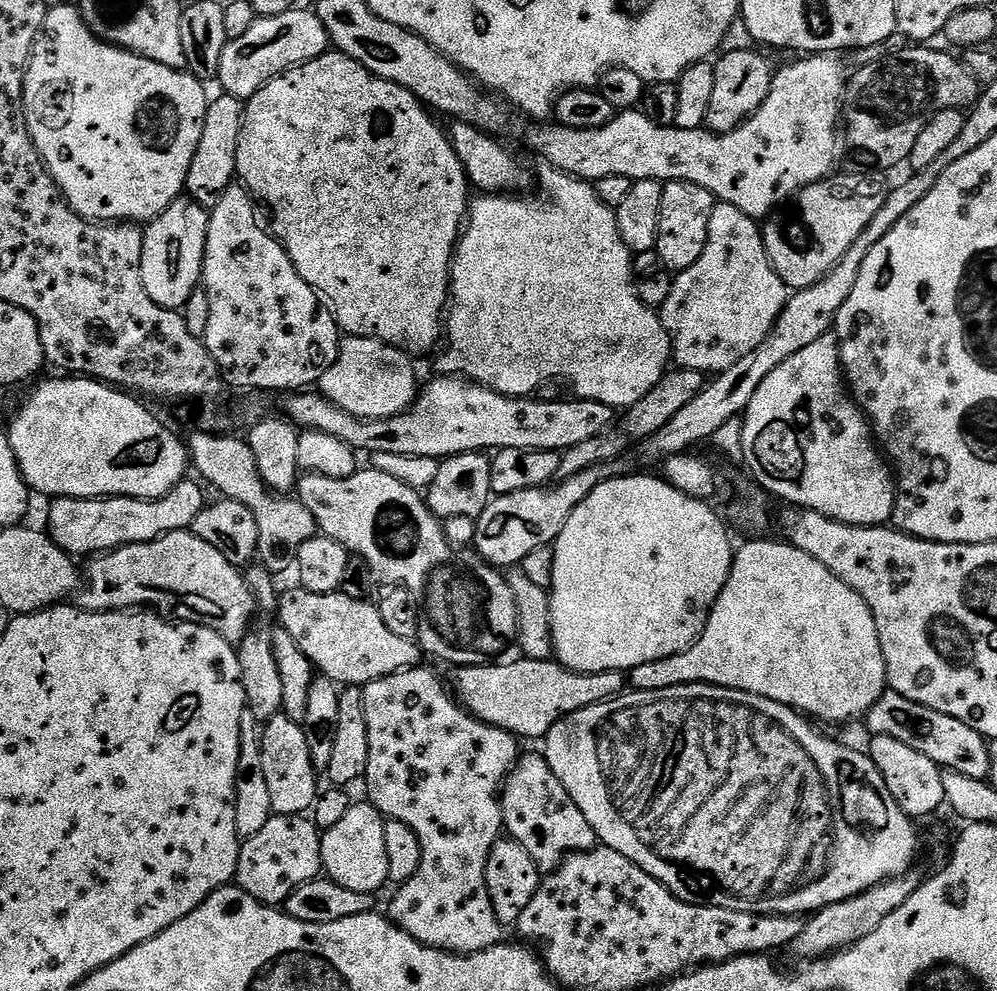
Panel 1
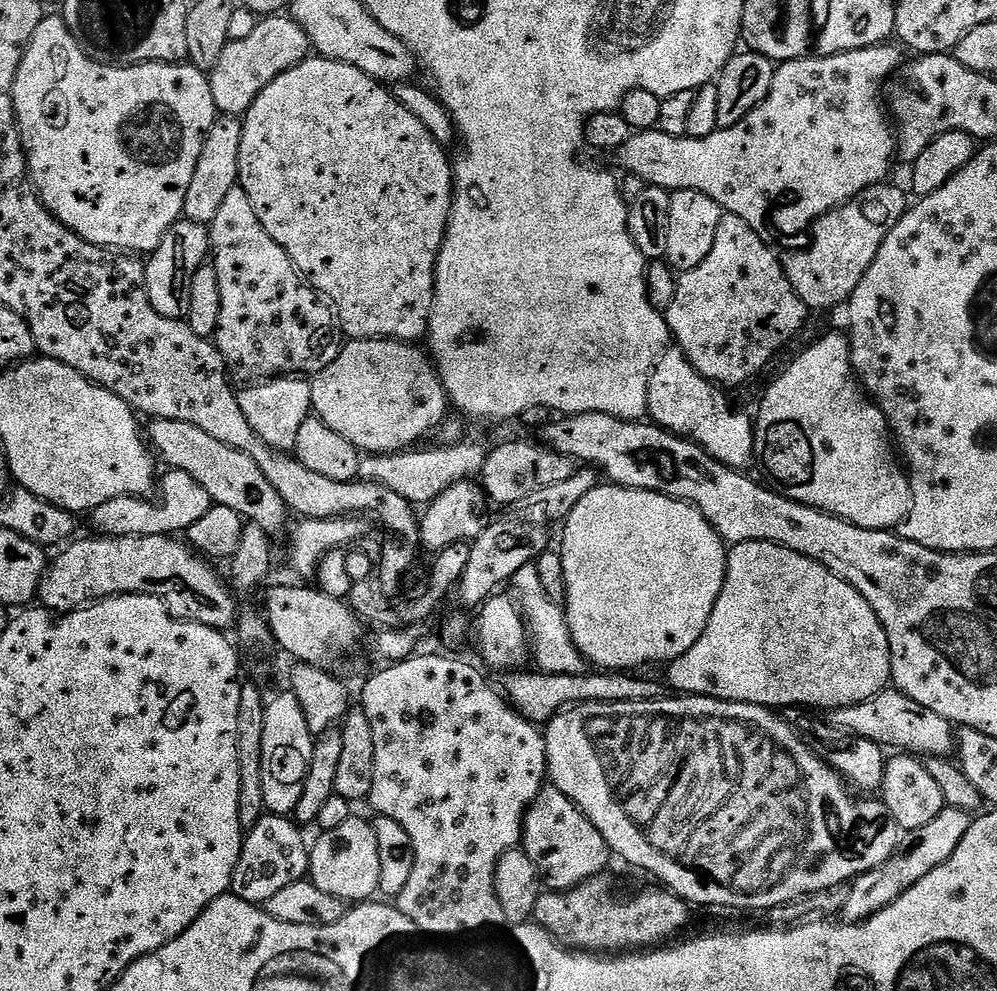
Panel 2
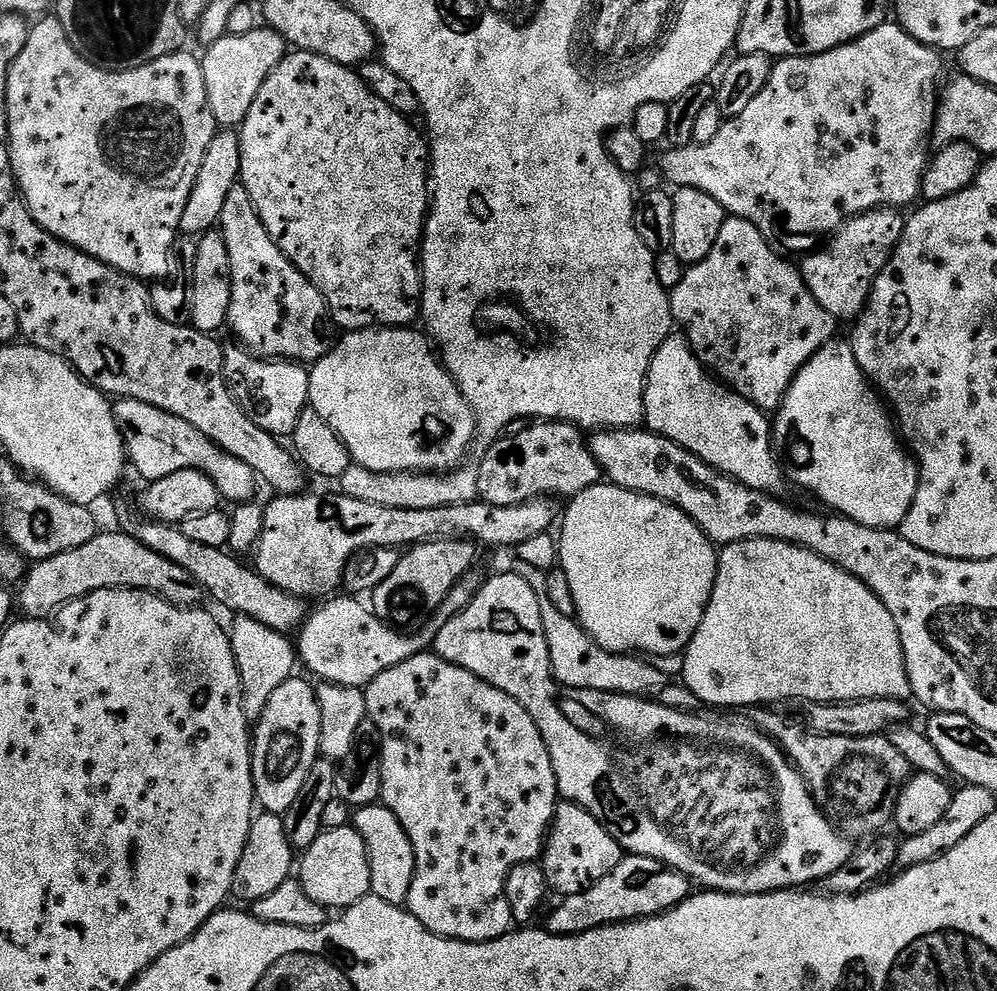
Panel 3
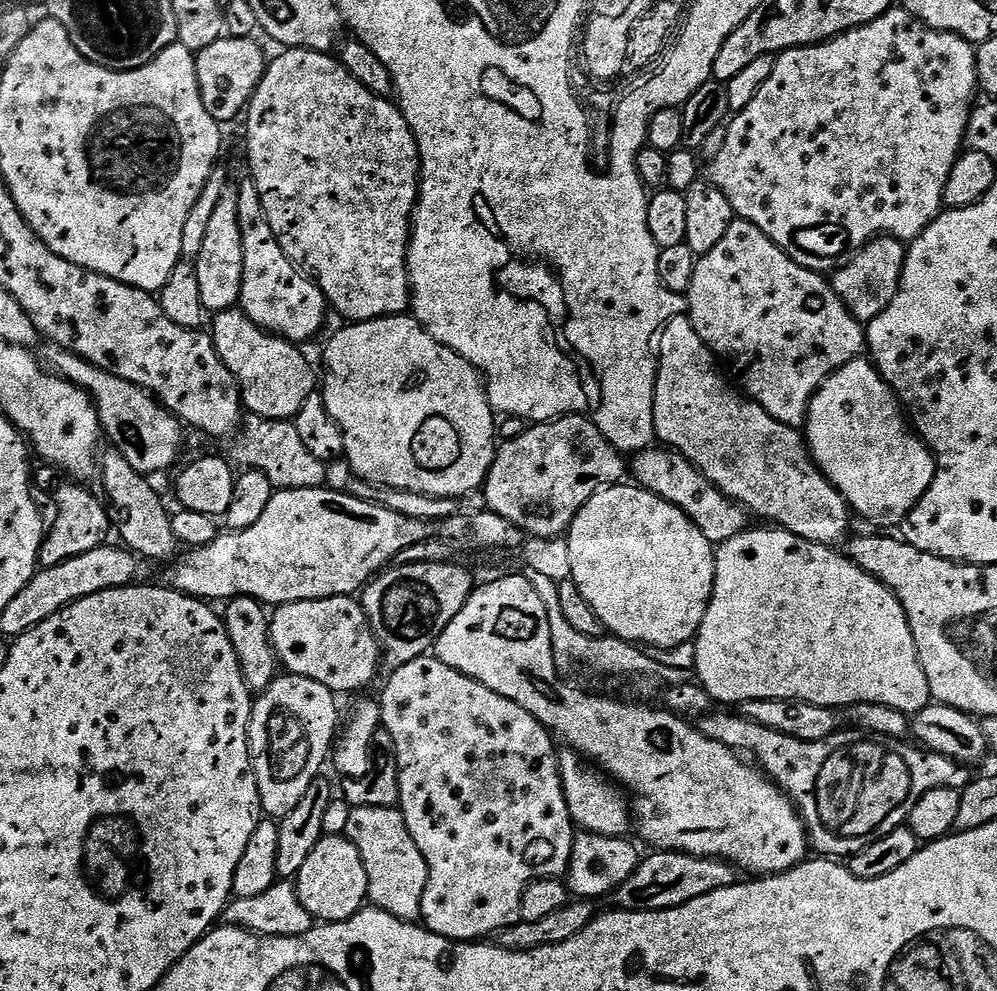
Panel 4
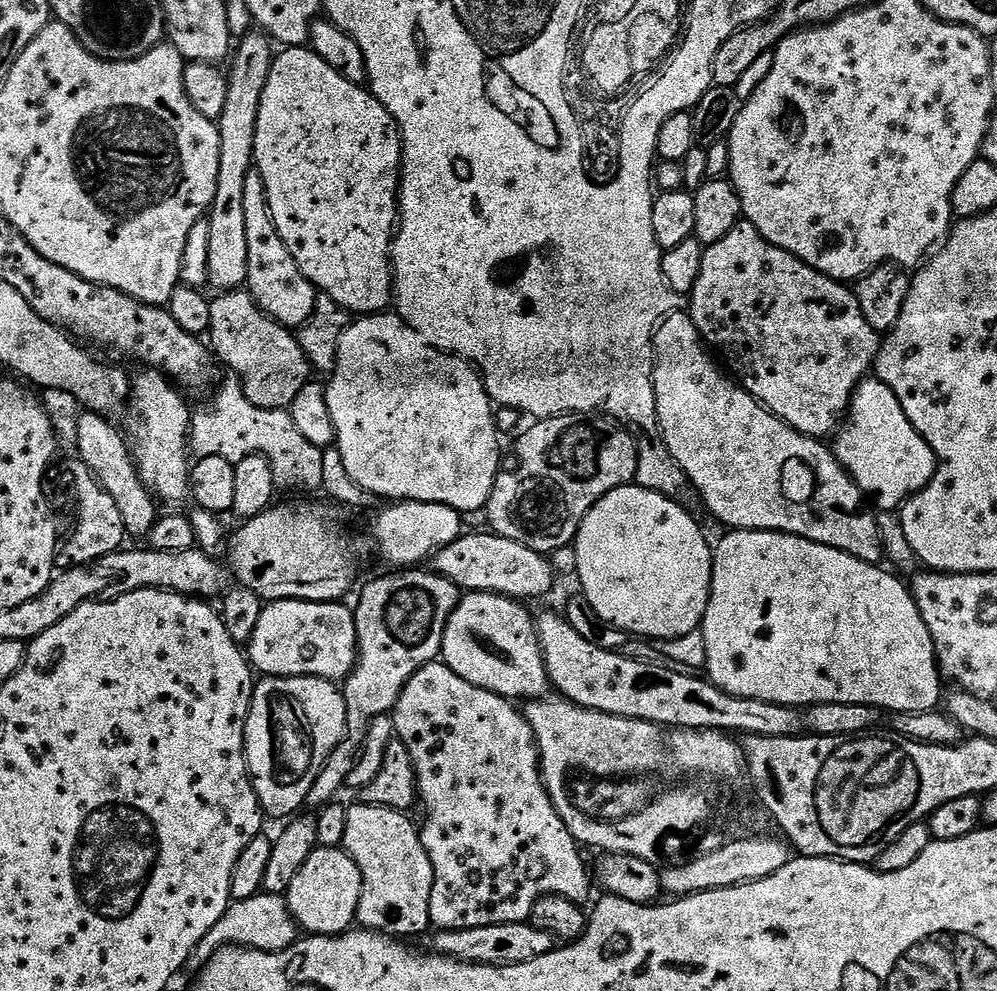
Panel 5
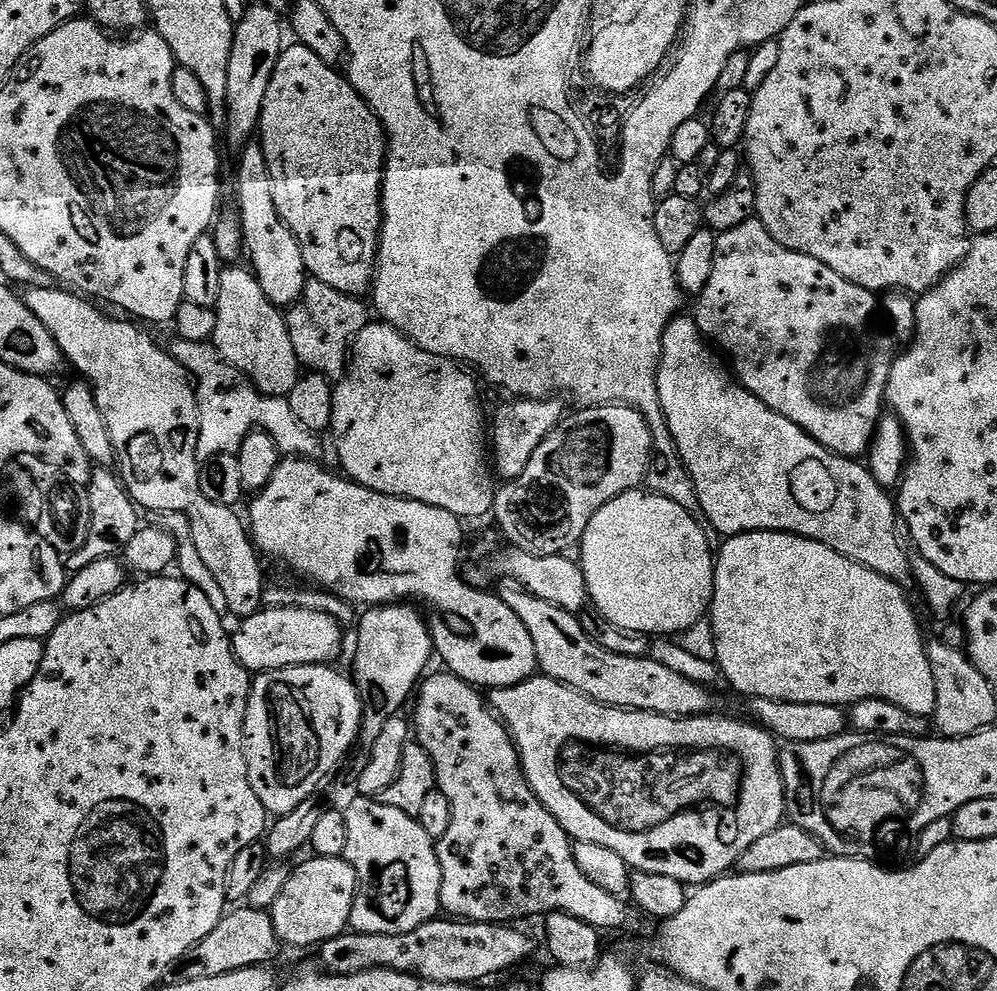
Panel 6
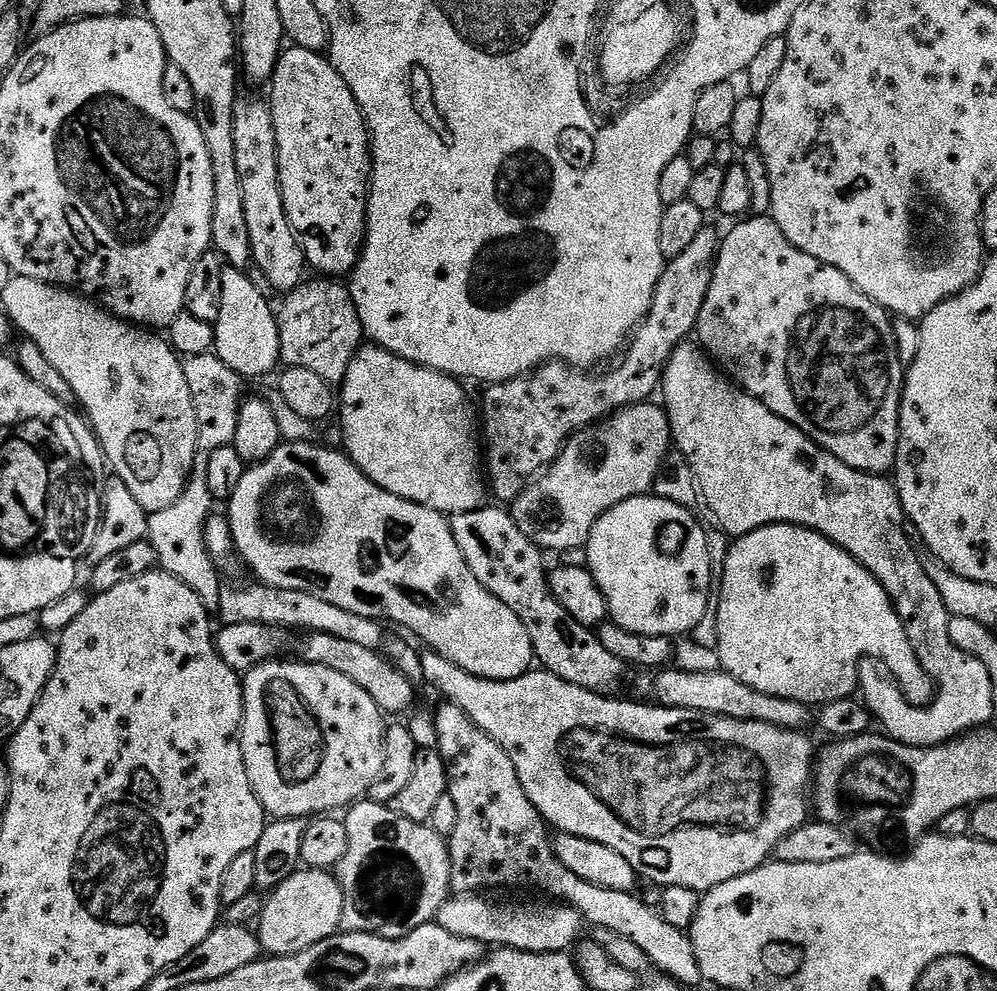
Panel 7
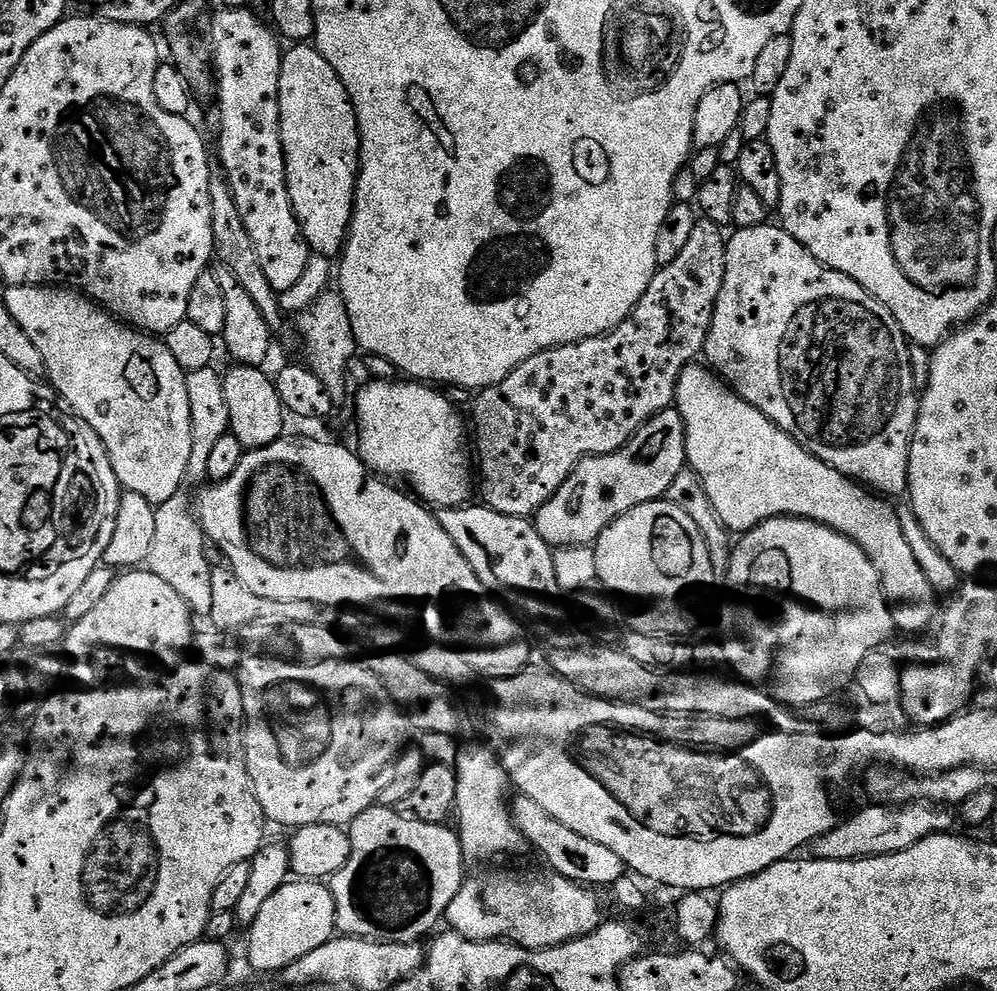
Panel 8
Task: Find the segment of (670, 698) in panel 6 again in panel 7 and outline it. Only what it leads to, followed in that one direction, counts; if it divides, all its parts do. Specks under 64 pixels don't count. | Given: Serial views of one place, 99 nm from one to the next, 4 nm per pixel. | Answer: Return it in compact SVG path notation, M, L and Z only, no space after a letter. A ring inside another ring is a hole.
M485 506L451 517L450 523L454 542L458 542L458 550L462 550L462 558L466 558L474 578L510 606L522 626L526 626L539 667L574 686L601 694L611 693L611 688L626 673L626 665L606 651L593 629L570 618L554 598L549 569L544 569L545 553L518 530L511 511Z

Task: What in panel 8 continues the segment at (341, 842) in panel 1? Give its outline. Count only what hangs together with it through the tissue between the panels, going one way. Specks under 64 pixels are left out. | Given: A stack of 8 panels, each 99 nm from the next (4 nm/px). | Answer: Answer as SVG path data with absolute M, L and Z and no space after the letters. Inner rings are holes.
M289 879L262 905L258 918L247 929L248 960L256 972L283 973L286 966L306 958L310 950L318 950L337 935L336 903L331 887L318 880Z

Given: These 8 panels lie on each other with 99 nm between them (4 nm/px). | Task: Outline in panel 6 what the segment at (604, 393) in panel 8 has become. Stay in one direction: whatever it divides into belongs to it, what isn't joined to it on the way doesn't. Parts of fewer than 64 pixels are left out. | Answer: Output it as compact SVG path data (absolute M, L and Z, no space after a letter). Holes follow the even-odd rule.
M527 398L509 399L509 404L504 404L496 412L496 417L490 420L490 456L496 459L496 468L494 464L494 472L501 476L501 481L516 480L522 474L522 470L526 470L526 462L530 462L530 458L534 458L534 450L538 450L538 446L542 446L542 442L551 432L557 428L566 415L564 409L565 401L560 398L545 398L543 400L530 400Z

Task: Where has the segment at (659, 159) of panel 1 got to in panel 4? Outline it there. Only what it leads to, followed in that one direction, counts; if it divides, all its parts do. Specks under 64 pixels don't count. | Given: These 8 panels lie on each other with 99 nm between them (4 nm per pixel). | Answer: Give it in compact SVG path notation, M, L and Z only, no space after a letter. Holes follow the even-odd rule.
M893 6L886 14L874 18L874 22L863 24L860 28L851 28L822 44L788 48L779 53L775 61L770 78L766 78L766 82L762 82L762 90L754 94L754 102L750 102L750 106L735 113L727 121L726 143L718 153L718 158L707 165L707 179L718 190L722 190L722 194L726 194L726 199L739 219L758 226L758 230L762 230L762 234L774 241L787 256L794 258L794 262L806 266L812 272L831 273L837 265L847 261L866 247L869 240L875 240L878 236L893 236L901 242L916 240L918 234L922 234L922 230L926 230L926 226L930 226L930 222L934 222L934 218L944 208L946 178L950 176L954 162L965 147L968 119L972 116L974 101L978 96L976 48L961 36L927 28L906 9Z

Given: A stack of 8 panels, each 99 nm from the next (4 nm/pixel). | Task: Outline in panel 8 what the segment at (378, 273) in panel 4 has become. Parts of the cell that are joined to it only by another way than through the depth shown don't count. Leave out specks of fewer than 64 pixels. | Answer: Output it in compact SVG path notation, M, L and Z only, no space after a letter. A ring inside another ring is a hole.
M300 42L289 48L292 49L284 52L280 71L278 102L290 202L309 249L317 256L336 258L343 253L344 244L348 241L348 228L352 224L356 175L360 173L360 127L346 86L342 86L342 78L338 78L334 66L330 66L330 62L326 62L326 58L307 43Z

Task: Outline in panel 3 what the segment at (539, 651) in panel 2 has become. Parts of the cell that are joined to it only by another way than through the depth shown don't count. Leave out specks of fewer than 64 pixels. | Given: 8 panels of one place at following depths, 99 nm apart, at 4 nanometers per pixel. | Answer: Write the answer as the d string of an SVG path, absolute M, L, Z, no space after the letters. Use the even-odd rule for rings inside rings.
M518 560L512 565L516 576L523 578L538 595L539 613L542 614L543 629L546 632L547 646L550 650L552 676L563 689L590 689L593 692L610 692L616 695L644 696L659 691L670 682L651 661L634 654L612 653L599 647L587 631L573 618L559 613L547 595L547 571L528 560Z

